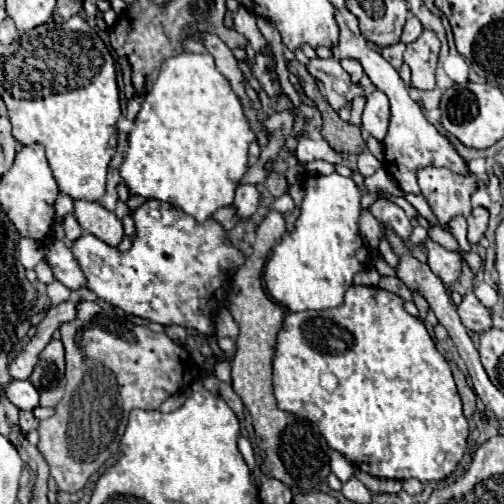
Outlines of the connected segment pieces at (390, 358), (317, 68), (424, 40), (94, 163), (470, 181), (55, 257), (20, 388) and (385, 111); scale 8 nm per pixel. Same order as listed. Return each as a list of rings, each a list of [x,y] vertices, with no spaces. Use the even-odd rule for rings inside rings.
[[[350,286],[346,290],[344,304],[338,306],[338,308],[320,310],[320,312],[306,310],[306,312],[296,312],[296,314],[288,312],[284,316],[284,322],[282,322],[282,328],[278,332],[276,346],[274,346],[272,386],[274,386],[274,396],[276,396],[276,402],[278,402],[278,408],[314,422],[332,450],[340,452],[358,470],[362,470],[362,472],[366,472],[374,478],[386,478],[386,480],[418,478],[420,482],[444,480],[464,456],[466,438],[468,438],[468,420],[462,414],[462,402],[460,402],[460,394],[458,394],[454,378],[452,378],[450,364],[436,350],[426,326],[404,310],[404,300],[400,296],[396,296],[388,290],[382,290],[382,288],[376,288],[376,286]]]
[[[312,58],[306,64],[306,70],[310,72],[312,78],[316,78],[318,82],[324,82],[326,88],[326,98],[330,102],[330,106],[338,112],[346,102],[350,102],[354,96],[364,94],[364,90],[360,88],[360,84],[352,84],[348,72],[340,66],[340,62],[336,62],[334,58],[322,60],[322,58]]]
[[[424,30],[422,36],[406,46],[404,62],[412,70],[412,86],[418,90],[432,90],[434,88],[434,70],[438,62],[440,42],[434,32]]]
[[[82,16],[20,34],[18,50],[4,60],[2,100],[12,122],[12,136],[22,146],[40,142],[46,148],[48,164],[64,194],[90,202],[104,196],[106,170],[118,140],[118,84],[112,54]]]
[[[426,166],[418,170],[418,186],[440,226],[448,230],[448,222],[456,216],[472,212],[472,194],[488,184],[488,174],[456,174],[448,168]]]
[[[62,240],[48,242],[46,260],[48,260],[48,266],[54,272],[54,278],[58,282],[62,282],[66,288],[78,290],[78,288],[86,286],[86,278],[84,278],[80,266],[78,266],[78,262],[74,260],[70,248]]]
[[[12,380],[4,388],[4,396],[20,410],[32,410],[38,406],[38,390],[28,380]]]
[[[374,90],[366,100],[368,102],[366,102],[366,108],[362,114],[362,128],[368,130],[378,142],[382,142],[388,132],[388,124],[390,124],[388,98],[380,90]]]

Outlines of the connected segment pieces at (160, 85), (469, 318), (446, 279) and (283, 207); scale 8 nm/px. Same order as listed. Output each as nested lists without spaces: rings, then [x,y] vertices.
[[[182,52],[164,60],[154,86],[144,96],[136,124],[128,134],[128,152],[120,166],[120,178],[132,196],[170,202],[202,224],[218,208],[232,204],[234,190],[248,170],[250,140],[254,140],[254,132],[228,80],[216,70],[214,58],[210,54]]]
[[[466,294],[462,302],[456,306],[456,310],[458,310],[462,324],[472,332],[484,332],[492,326],[490,310],[482,306],[474,294]]]
[[[426,238],[422,242],[422,248],[428,256],[428,266],[430,270],[444,282],[444,284],[452,284],[458,280],[460,270],[462,270],[462,256],[460,252],[452,252],[446,250],[444,246],[436,244],[432,238]]]
[[[285,193],[280,198],[276,199],[275,202],[273,203],[273,209],[282,214],[290,212],[294,208],[295,208],[295,203],[287,193]]]

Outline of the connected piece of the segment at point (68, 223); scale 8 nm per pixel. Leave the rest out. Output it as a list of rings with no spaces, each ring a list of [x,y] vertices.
[[[66,214],[64,220],[62,220],[62,226],[64,226],[64,232],[66,232],[66,242],[68,244],[74,242],[82,234],[82,228],[80,228],[80,224],[78,224],[74,214]]]

